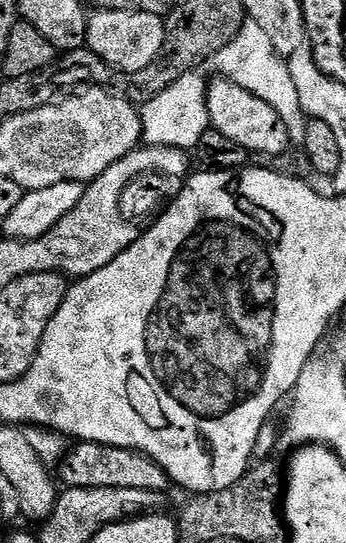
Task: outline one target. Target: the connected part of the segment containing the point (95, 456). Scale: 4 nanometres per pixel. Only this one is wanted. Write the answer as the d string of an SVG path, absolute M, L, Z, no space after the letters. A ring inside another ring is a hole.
M81 441L74 445L77 446L64 454L57 469L58 478L66 488L120 487L163 493L171 485L170 477L159 464L128 446L103 445L92 441Z

